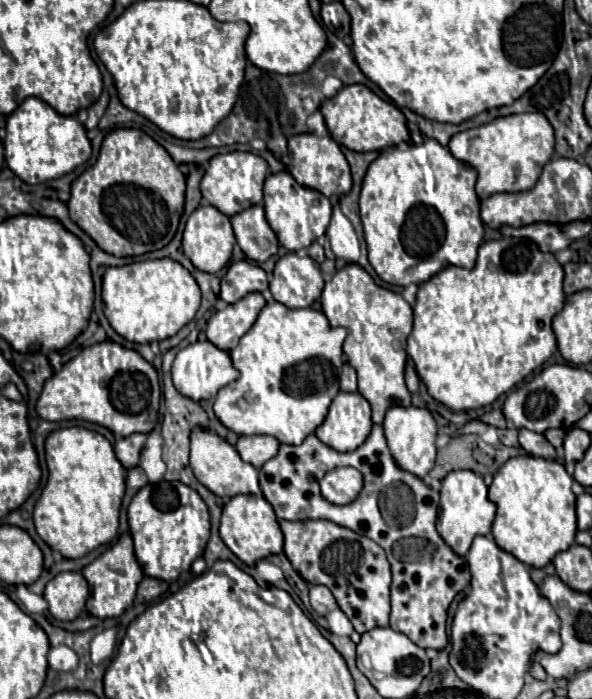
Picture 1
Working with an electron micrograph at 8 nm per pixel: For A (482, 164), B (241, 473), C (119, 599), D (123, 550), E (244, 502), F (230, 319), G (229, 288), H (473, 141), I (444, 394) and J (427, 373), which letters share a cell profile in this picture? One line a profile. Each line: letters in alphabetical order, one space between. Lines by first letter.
A H
B
C D
E
F
G
I J

